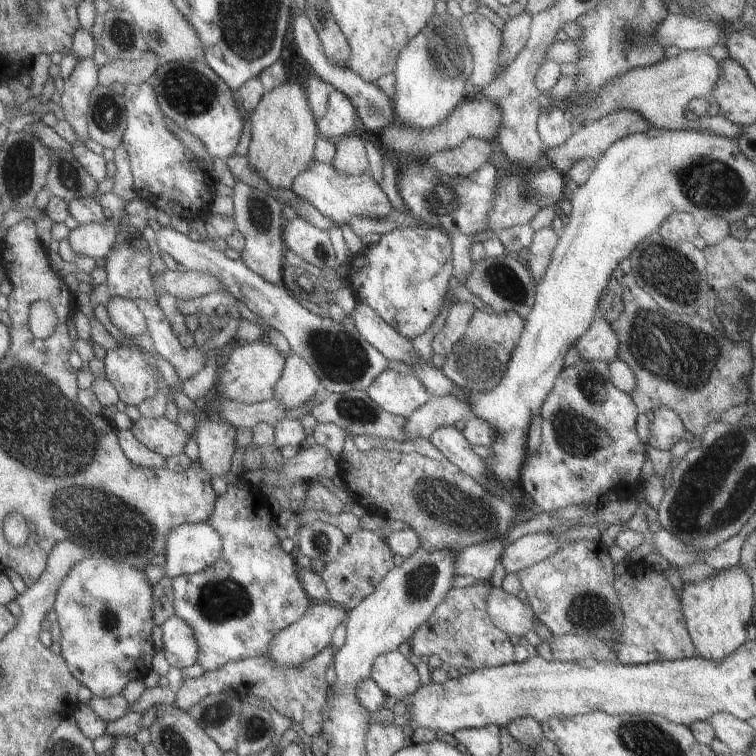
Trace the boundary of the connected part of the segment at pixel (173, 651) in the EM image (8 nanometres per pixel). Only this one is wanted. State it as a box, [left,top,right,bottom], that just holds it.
[162,615,201,669]

